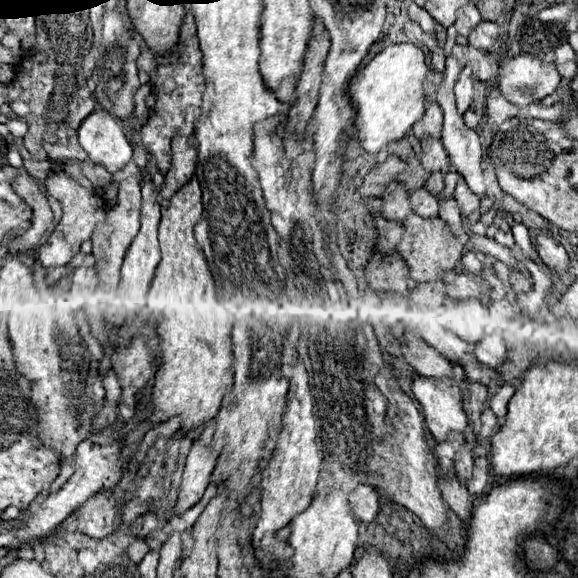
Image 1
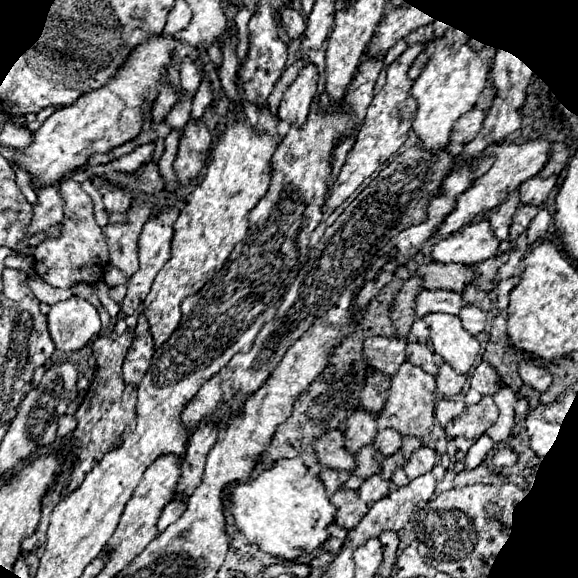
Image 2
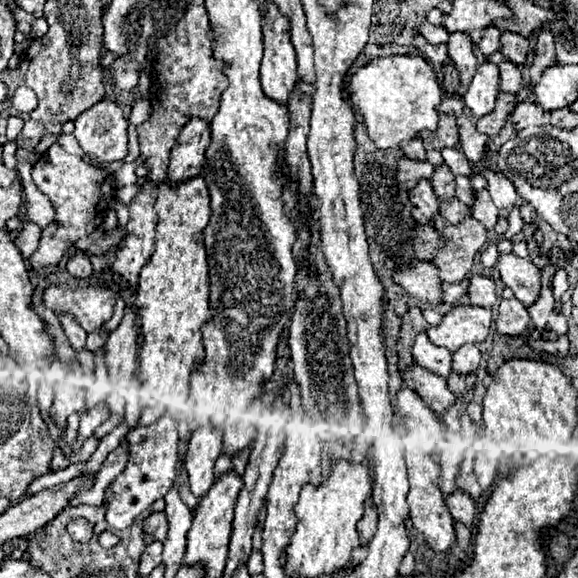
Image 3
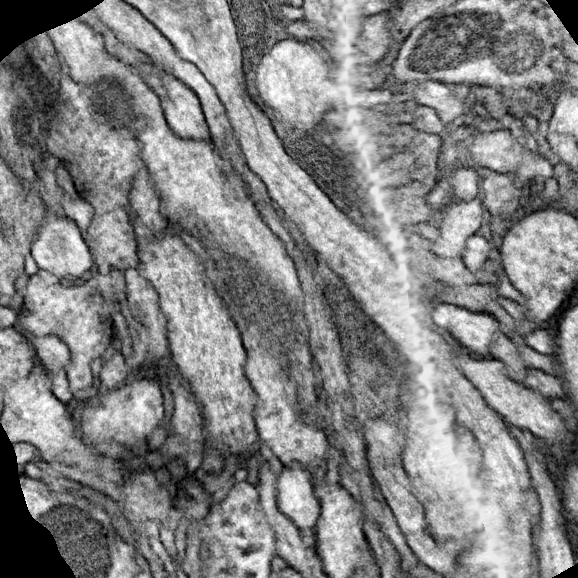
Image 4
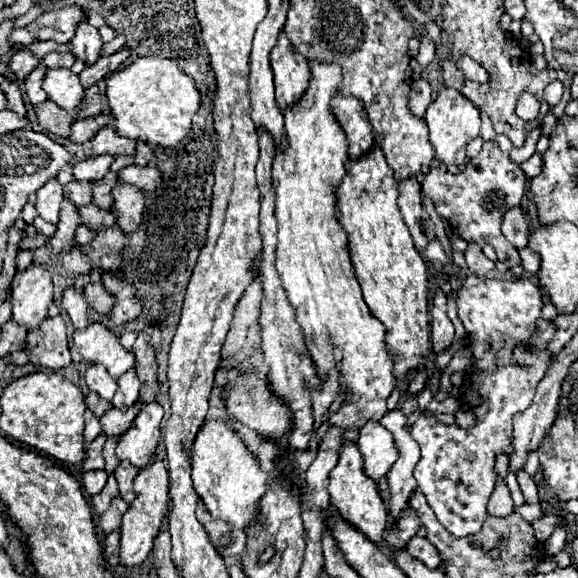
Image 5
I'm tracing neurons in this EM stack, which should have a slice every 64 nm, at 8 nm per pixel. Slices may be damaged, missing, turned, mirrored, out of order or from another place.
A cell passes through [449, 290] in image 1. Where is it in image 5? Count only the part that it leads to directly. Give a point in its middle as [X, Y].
[77, 309]

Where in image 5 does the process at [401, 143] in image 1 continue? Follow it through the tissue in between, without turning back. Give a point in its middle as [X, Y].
[144, 152]

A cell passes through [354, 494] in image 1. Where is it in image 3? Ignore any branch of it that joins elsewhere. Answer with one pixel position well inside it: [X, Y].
[367, 527]

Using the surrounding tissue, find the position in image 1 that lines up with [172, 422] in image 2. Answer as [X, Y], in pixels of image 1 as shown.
[253, 127]

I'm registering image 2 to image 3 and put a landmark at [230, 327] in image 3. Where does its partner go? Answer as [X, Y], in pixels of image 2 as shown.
[264, 236]

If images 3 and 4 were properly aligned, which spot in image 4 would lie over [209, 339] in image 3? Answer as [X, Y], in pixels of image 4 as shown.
[258, 381]

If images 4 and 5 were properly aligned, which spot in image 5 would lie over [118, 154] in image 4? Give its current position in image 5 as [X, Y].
[359, 71]

